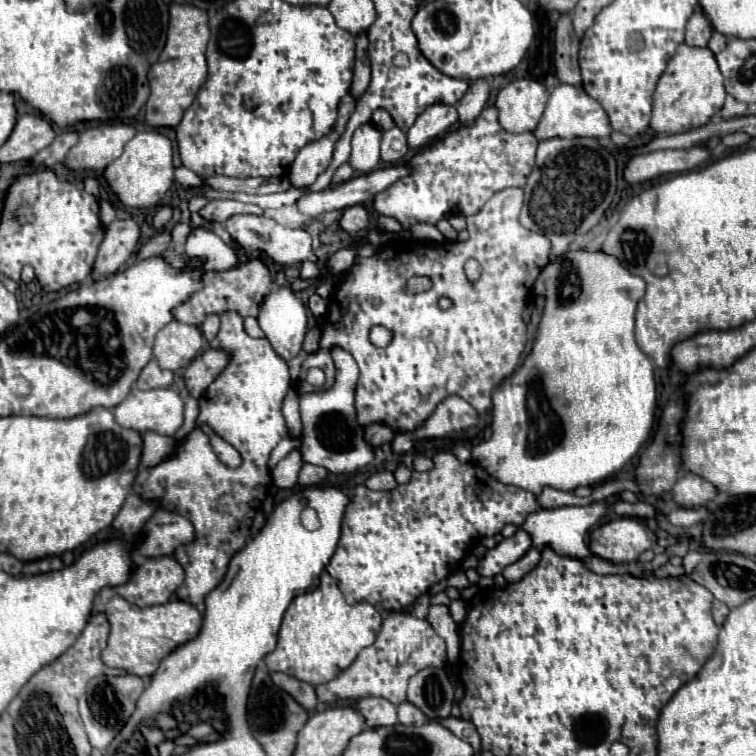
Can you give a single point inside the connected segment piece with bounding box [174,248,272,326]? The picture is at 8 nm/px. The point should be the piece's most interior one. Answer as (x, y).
(242, 289)

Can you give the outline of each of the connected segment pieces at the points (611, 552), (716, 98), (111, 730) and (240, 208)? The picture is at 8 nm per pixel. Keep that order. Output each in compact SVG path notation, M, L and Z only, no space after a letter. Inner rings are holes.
M616 518L598 526L590 536L590 552L614 564L638 560L644 550L656 546L656 536L640 520Z
M680 44L656 86L650 128L660 134L680 134L686 130L700 128L708 124L710 118L724 106L724 98L724 76L720 74L712 50Z
M124 674L124 676L98 676L88 682L88 706L92 712L92 722L86 724L86 732L90 738L90 744L98 750L106 750L110 742L118 736L118 732L124 728L128 718L132 716L136 708L136 700L144 690L144 680L140 676Z
M210 200L202 210L200 216L214 222L226 222L226 218L234 214L262 214L262 208L256 204L244 204L238 200Z

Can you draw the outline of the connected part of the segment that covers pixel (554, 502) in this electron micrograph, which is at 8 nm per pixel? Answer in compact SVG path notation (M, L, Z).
M545 487L538 496L542 508L551 509L562 506L586 506L592 502L591 497L577 497L573 492L565 492Z

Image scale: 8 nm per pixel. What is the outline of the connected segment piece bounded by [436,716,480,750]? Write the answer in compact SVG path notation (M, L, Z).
M448 716L448 718L436 718L436 722L440 722L442 726L446 726L448 730L452 730L452 734L456 734L458 738L470 740L474 750L480 750L480 736L476 726L472 726L472 722L464 720L464 718L456 718L456 716Z

